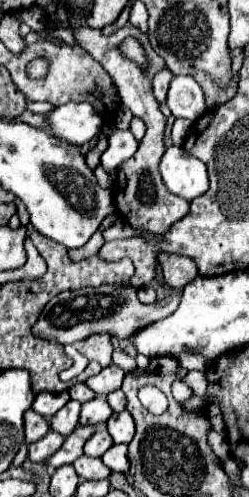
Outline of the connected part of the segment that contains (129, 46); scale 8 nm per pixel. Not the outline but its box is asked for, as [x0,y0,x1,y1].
[120,37,148,71]

